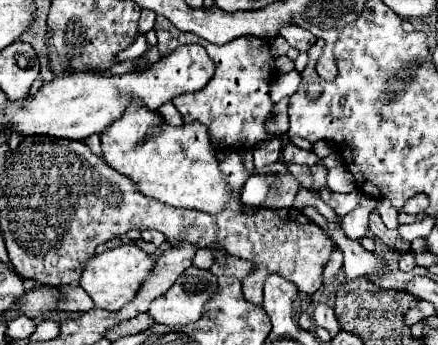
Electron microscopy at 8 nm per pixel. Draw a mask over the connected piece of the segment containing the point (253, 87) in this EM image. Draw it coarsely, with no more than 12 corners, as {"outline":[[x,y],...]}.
{"outline":[[157,16],[159,52],[199,44],[211,86],[173,98],[217,150],[273,138],[275,58],[261,38],[223,46]]}

